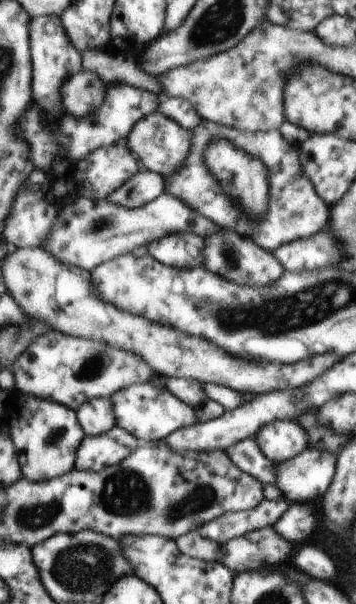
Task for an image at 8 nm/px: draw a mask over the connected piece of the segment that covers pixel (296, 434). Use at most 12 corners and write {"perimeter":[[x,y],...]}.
{"perimeter":[[295,420],[263,425],[253,440],[274,463],[308,448]]}

